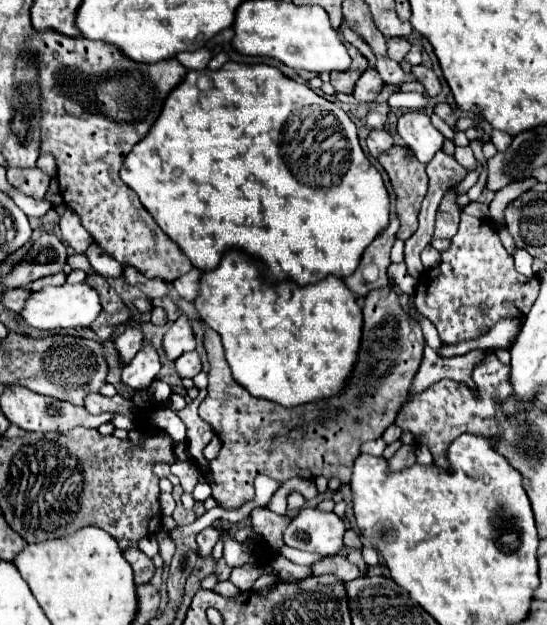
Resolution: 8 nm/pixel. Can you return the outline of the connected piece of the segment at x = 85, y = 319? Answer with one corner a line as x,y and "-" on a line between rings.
63,284
63,286
47,286
27,300
21,316
39,330
55,330
55,328
73,328
73,326
89,326
101,314
101,298
93,286
83,284

